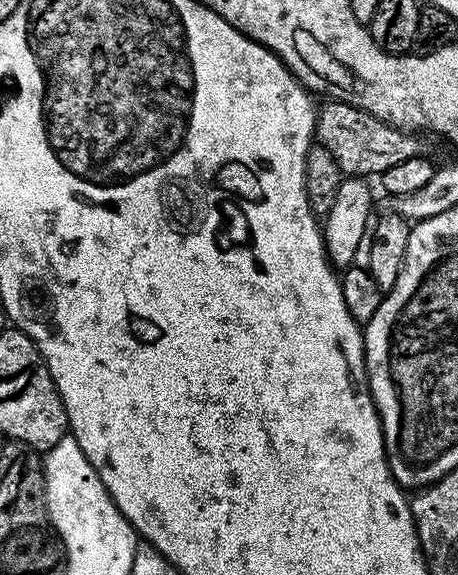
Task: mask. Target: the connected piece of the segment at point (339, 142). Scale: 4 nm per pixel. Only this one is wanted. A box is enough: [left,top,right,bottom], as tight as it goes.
[318,102,425,177]

